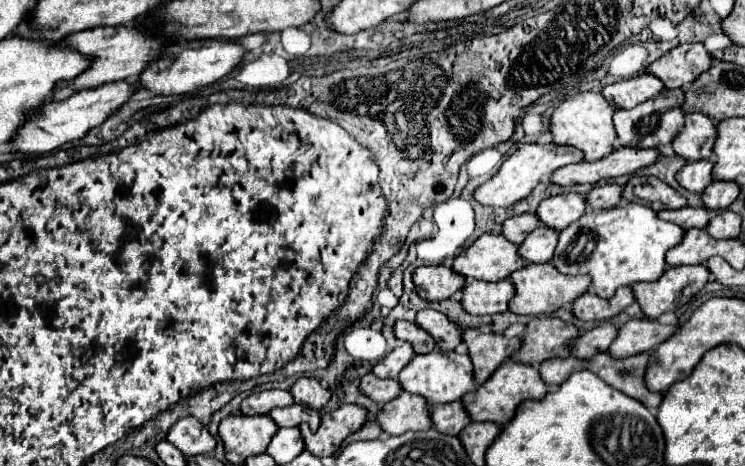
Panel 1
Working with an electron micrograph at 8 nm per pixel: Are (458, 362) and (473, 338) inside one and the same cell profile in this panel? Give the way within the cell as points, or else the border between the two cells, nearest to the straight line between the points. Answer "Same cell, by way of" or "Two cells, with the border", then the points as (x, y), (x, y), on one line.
Two cells, with the border (468, 353), (469, 357), (471, 358), (471, 363), (473, 364), (473, 375), (475, 378), (476, 386)

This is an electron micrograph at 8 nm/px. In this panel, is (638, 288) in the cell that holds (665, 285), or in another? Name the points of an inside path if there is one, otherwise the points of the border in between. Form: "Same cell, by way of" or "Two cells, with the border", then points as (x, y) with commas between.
Same cell, by way of (651, 286)

